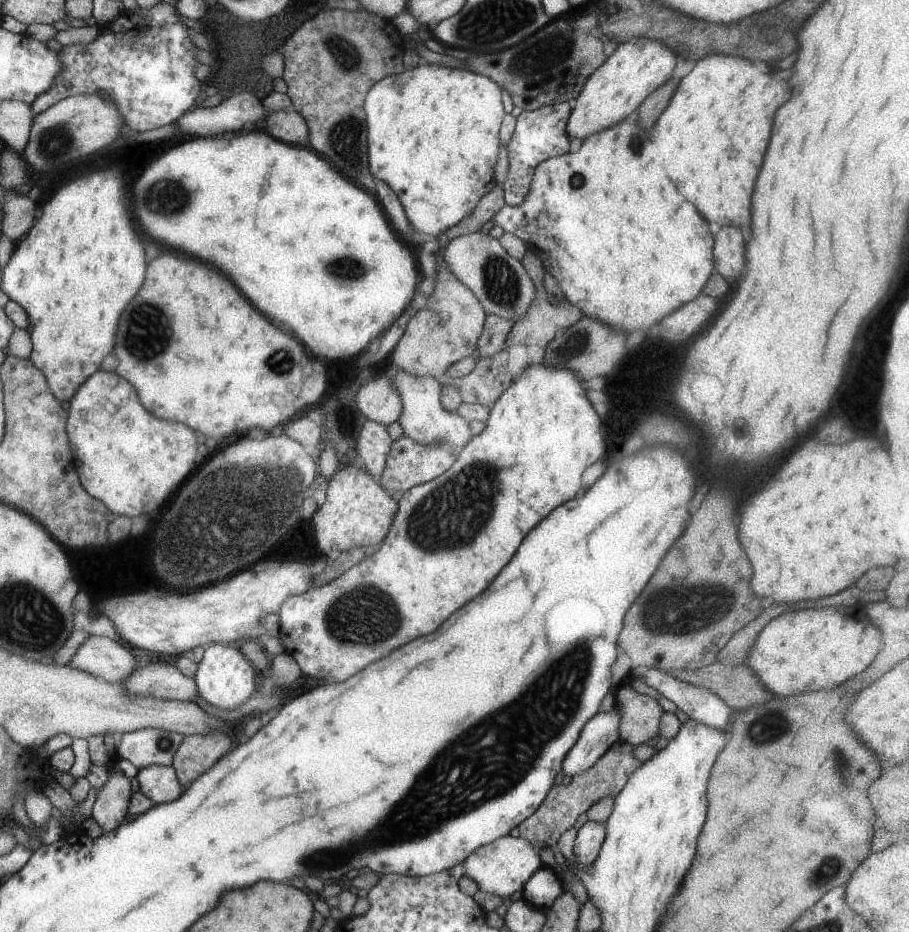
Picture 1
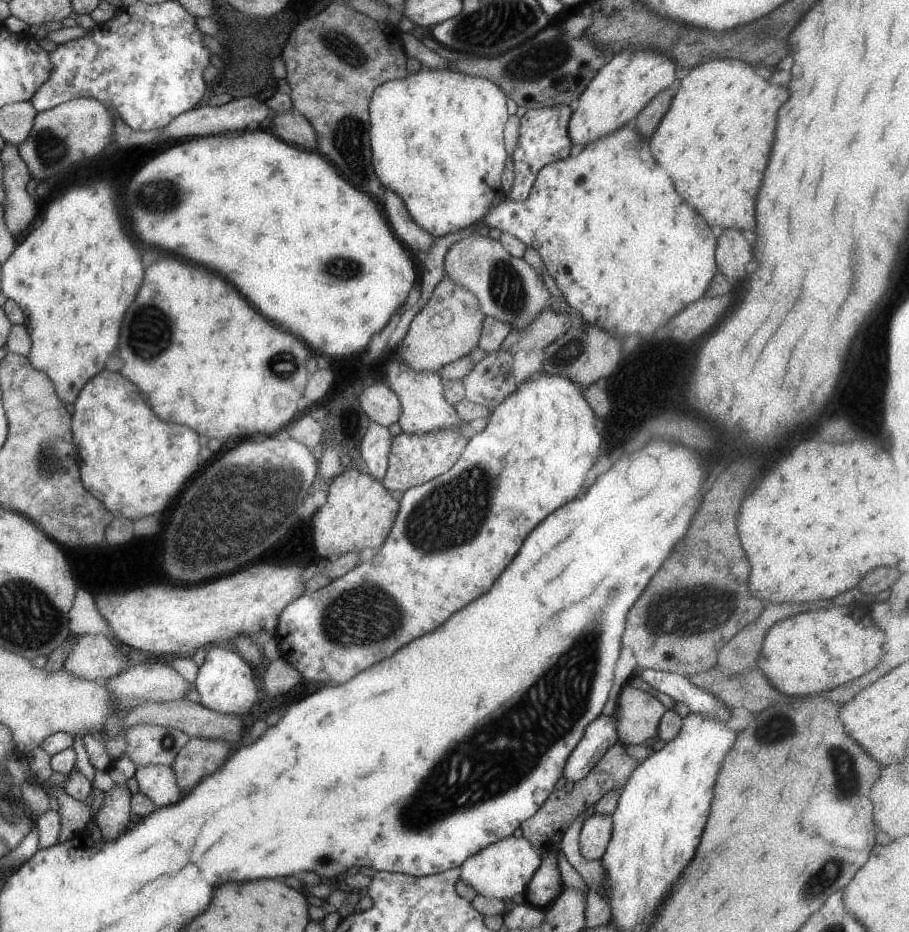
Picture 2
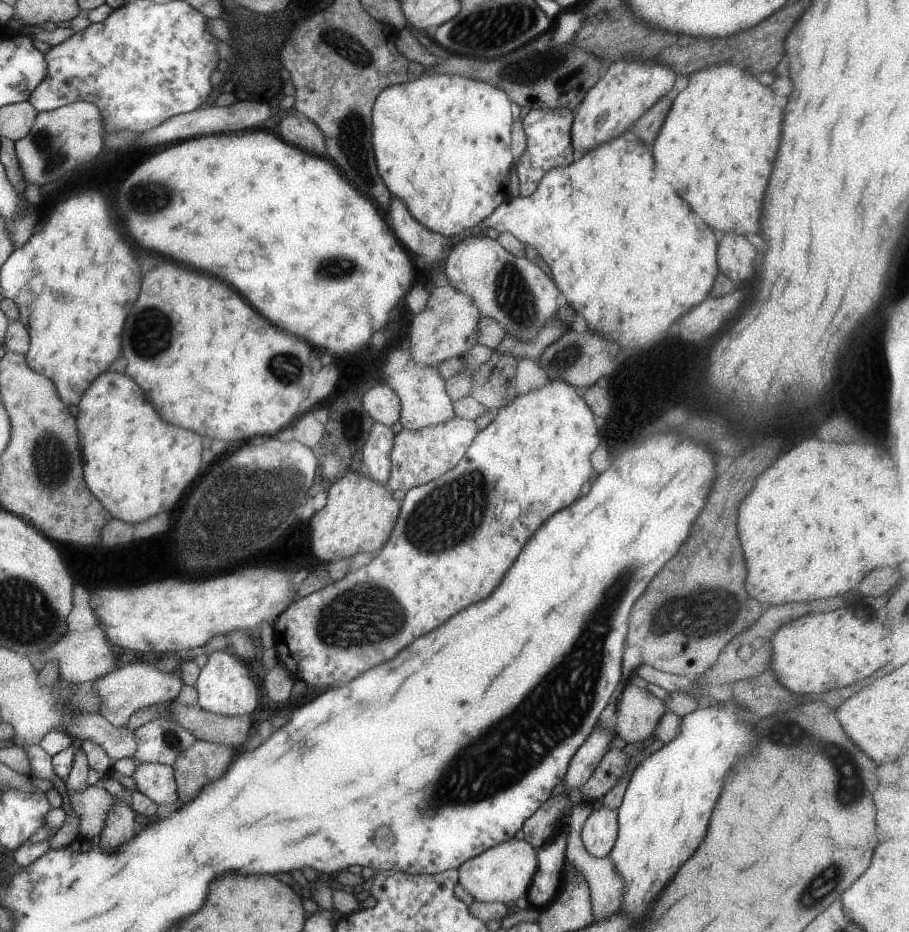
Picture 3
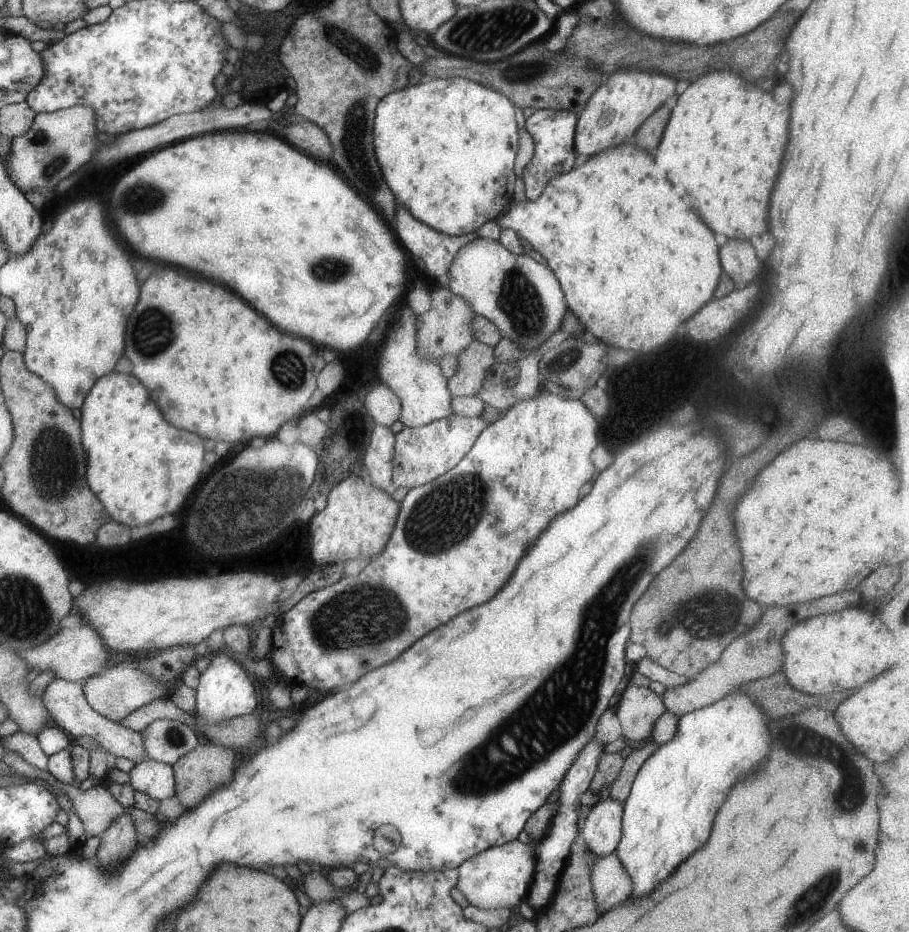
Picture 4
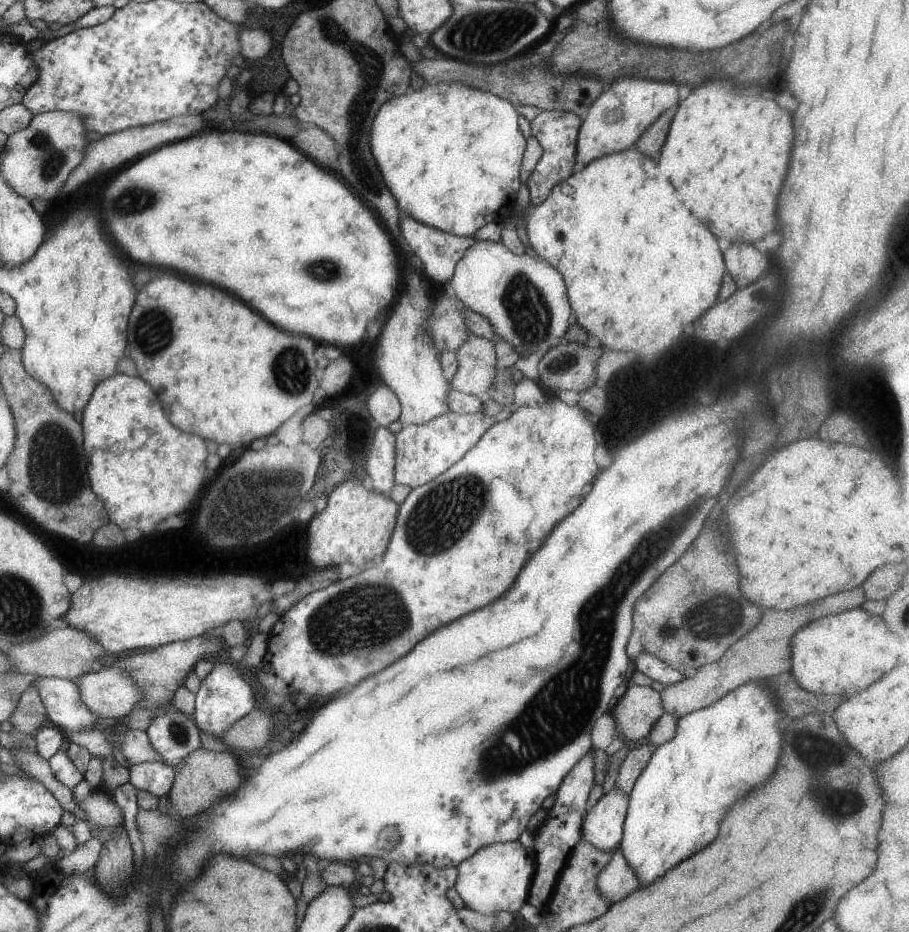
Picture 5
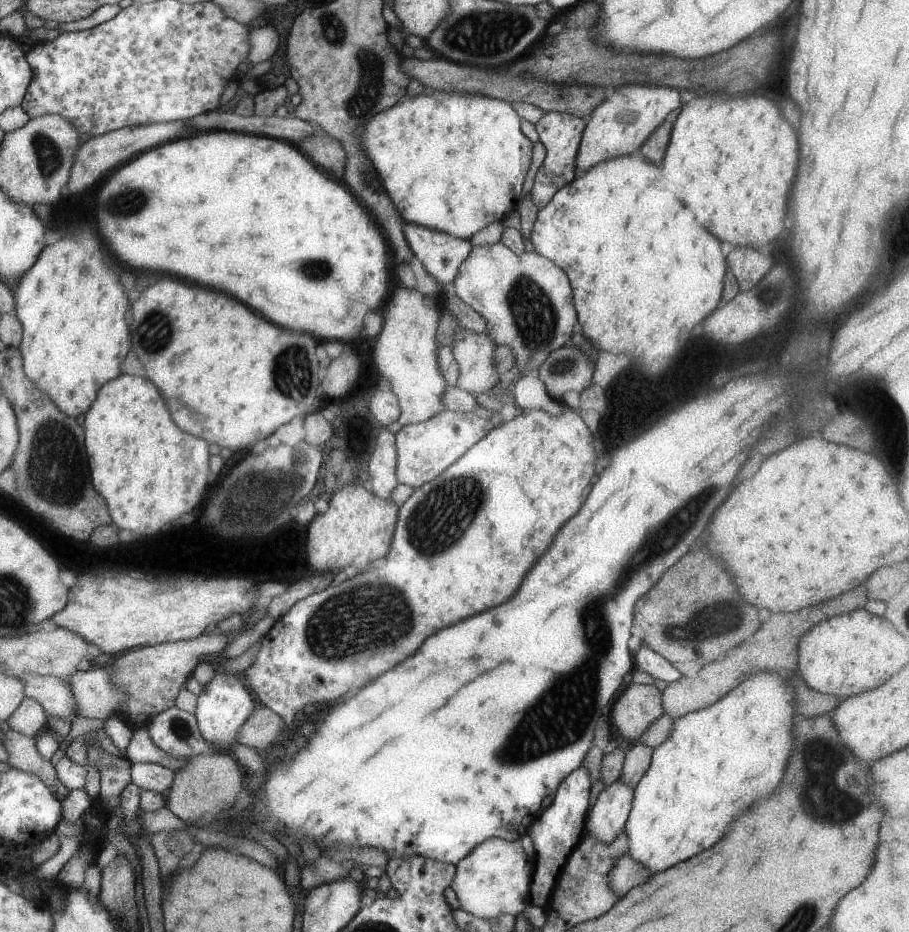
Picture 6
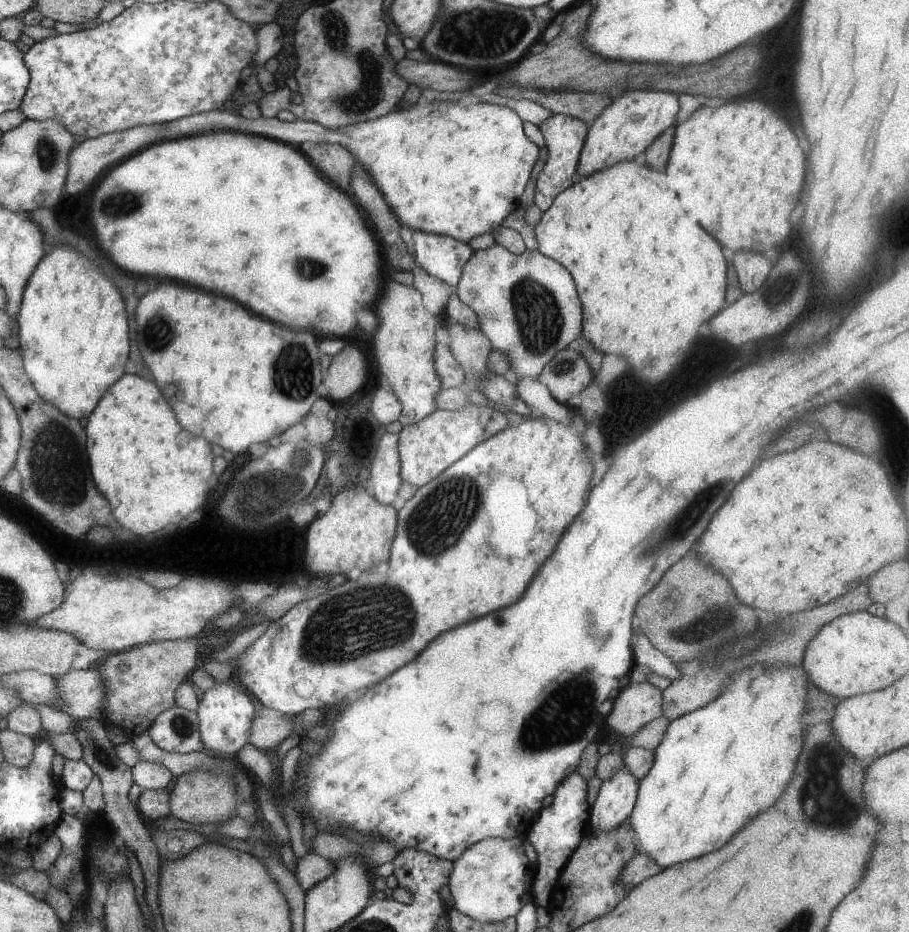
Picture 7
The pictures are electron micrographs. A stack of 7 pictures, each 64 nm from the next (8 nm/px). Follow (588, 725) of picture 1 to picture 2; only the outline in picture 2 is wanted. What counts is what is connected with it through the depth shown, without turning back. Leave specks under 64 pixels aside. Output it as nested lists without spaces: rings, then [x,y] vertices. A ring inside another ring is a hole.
[[[600,714],[584,728],[581,740],[565,761],[562,776],[569,784],[582,779],[605,751],[617,742],[618,734],[613,718]]]

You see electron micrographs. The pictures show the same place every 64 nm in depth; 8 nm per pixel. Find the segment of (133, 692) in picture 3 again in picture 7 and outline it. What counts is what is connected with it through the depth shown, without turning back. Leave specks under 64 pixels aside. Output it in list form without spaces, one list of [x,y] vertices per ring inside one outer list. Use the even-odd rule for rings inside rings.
[[[70,668],[55,678],[54,685],[59,698],[56,708],[72,720],[101,717],[100,704],[105,696],[100,672]]]

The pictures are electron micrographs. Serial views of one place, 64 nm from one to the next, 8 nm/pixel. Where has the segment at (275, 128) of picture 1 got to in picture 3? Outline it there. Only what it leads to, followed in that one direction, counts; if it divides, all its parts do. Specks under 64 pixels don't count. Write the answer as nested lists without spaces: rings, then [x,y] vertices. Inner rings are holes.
[[[284,116],[278,122],[278,127],[279,136],[285,143],[316,156],[325,156],[323,136],[317,130],[317,126],[305,116]]]

